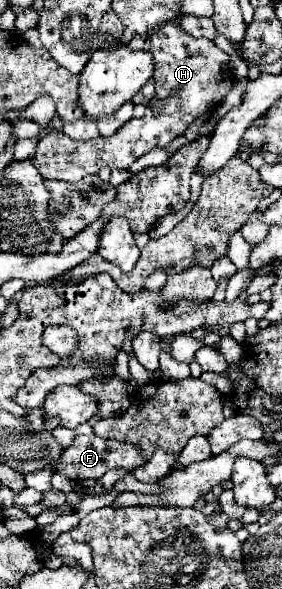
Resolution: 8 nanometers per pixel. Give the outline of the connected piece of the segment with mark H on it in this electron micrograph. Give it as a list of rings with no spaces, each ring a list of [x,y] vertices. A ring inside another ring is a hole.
[[[165,23],[151,35],[153,53],[153,81],[163,87],[163,103],[147,107],[145,117],[129,119],[121,131],[111,137],[97,137],[91,141],[73,141],[65,133],[55,131],[41,139],[35,155],[29,159],[39,169],[43,179],[79,181],[85,175],[97,173],[103,167],[129,169],[141,155],[155,147],[167,147],[173,139],[185,135],[187,127],[201,115],[209,115],[231,91],[233,73],[229,69],[229,55],[223,53],[209,39],[193,39],[185,35],[179,25]]]

